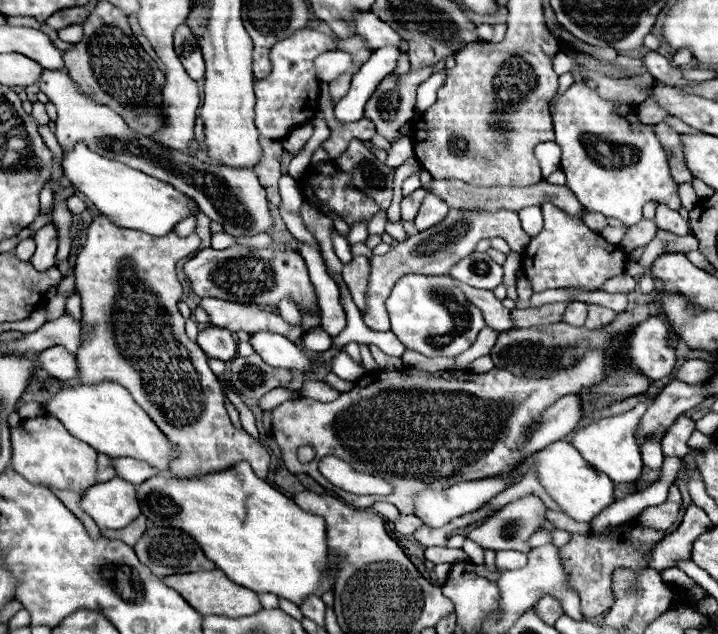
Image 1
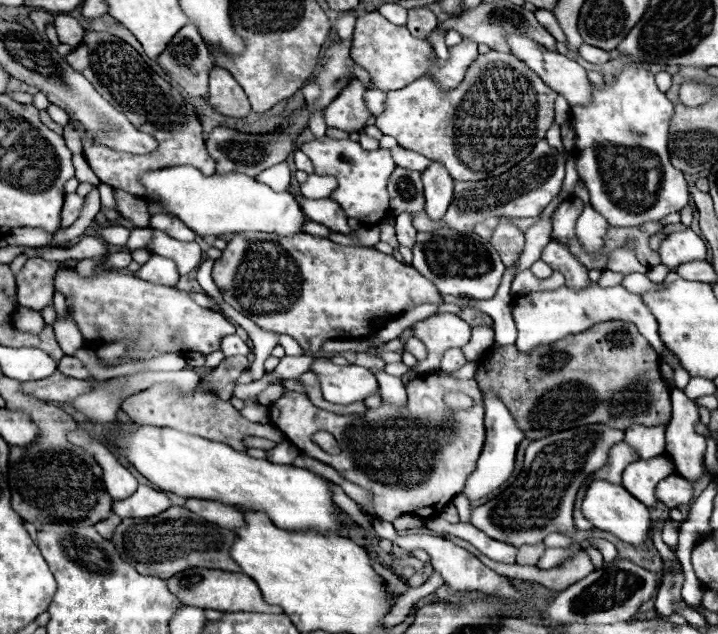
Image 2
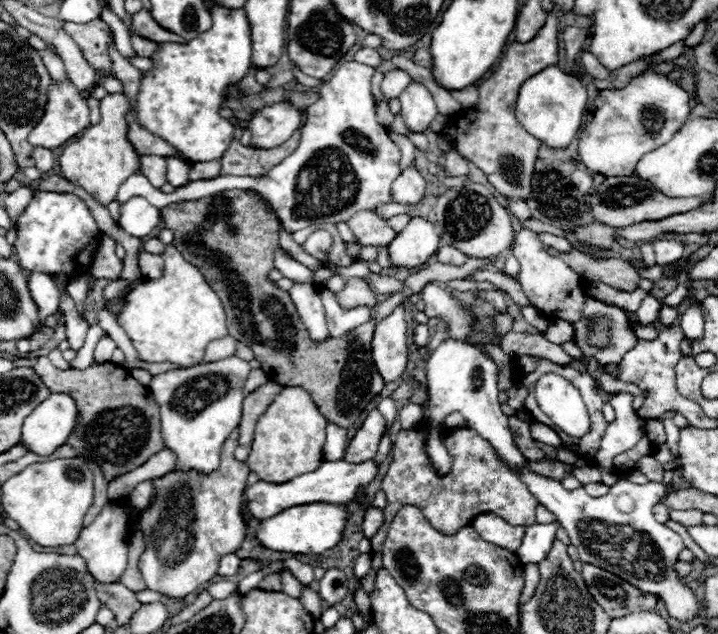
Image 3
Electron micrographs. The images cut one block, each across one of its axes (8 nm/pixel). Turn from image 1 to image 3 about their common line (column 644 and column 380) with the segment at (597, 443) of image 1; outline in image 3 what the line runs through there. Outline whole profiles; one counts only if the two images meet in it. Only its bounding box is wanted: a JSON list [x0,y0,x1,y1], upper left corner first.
[378,398,396,430]

